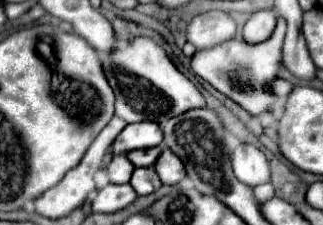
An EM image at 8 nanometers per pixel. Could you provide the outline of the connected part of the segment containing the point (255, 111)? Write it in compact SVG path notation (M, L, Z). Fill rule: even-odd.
M278 17L276 29L272 31L272 35L262 41L262 43L246 43L244 39L230 39L224 41L220 45L208 47L208 49L198 49L192 59L190 59L190 67L192 71L202 77L204 81L208 81L214 89L218 89L222 95L230 97L234 103L238 103L242 109L246 109L250 115L262 115L266 111L278 113L278 97L270 91L270 83L276 79L276 75L254 75L252 67L280 67L282 65L282 41L284 41L284 33L286 33L286 23L282 17ZM258 57L272 57L272 65L260 65Z

